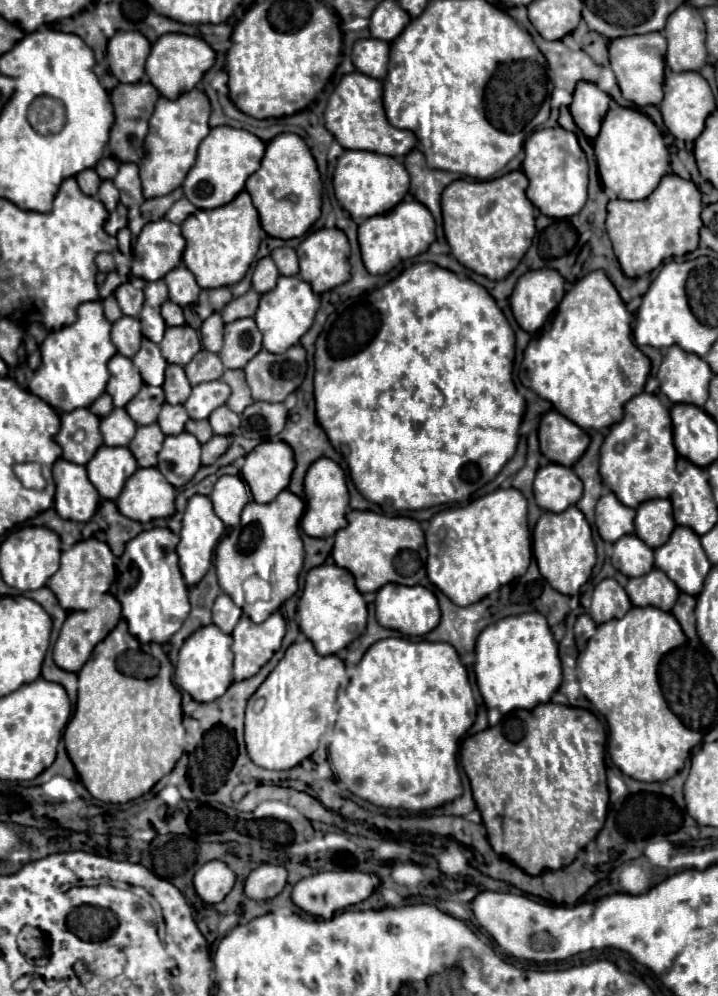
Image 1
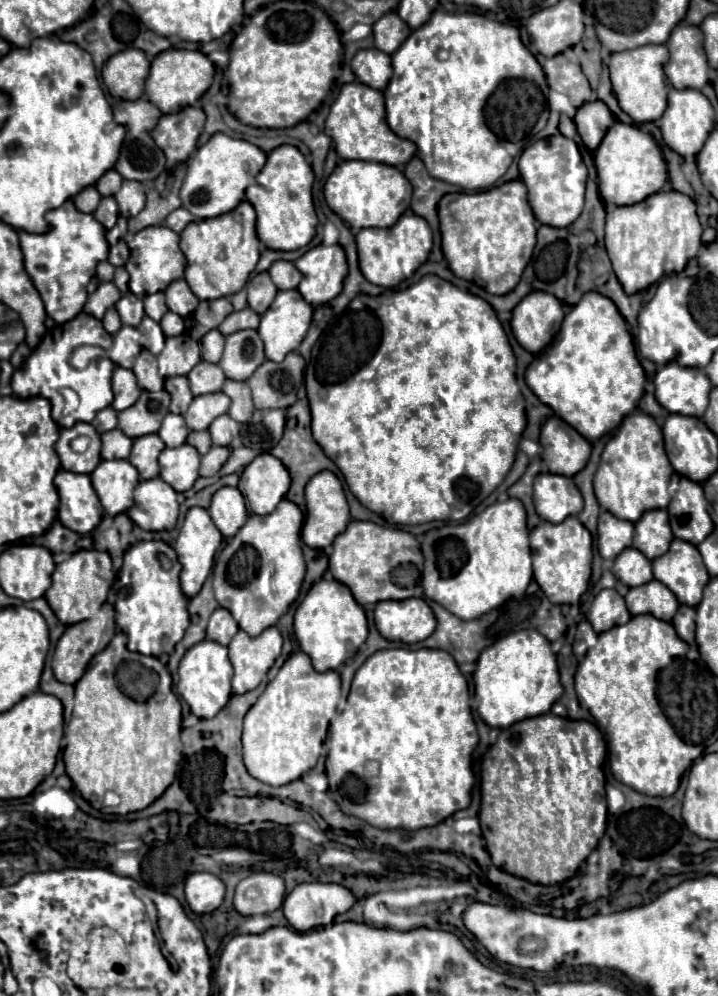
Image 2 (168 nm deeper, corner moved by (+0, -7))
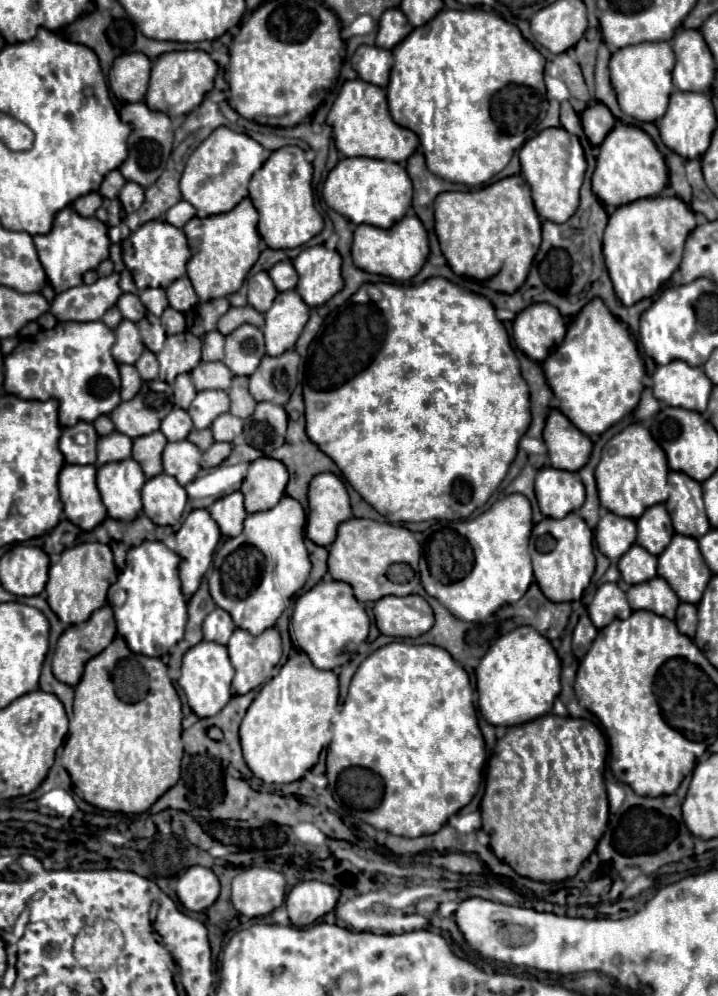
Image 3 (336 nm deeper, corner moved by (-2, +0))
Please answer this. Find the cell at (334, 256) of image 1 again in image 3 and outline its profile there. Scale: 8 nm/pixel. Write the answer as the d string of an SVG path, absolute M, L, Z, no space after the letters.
M324 244L304 248L292 260L300 280L296 290L308 306L320 306L342 290L342 258L338 250L328 250Z

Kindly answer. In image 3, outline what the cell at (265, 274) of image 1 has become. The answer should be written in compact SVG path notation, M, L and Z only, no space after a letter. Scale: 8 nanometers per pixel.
M258 272L252 278L248 278L248 302L252 308L260 310L262 314L272 306L276 294L278 290L270 280L268 272Z

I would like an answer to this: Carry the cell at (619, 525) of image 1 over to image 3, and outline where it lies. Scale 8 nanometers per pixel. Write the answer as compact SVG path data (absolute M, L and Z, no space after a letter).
M608 512L602 516L594 531L598 550L610 560L618 560L628 546L636 540L636 522L632 518L624 518Z

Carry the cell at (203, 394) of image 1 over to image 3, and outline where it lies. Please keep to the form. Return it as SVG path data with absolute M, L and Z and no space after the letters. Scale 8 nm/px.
M202 390L192 400L188 414L194 422L194 428L202 430L212 424L212 420L230 408L230 396L224 390Z

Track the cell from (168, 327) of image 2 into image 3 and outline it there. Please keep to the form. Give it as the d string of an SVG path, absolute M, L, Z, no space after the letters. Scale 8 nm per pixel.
M166 308L164 314L160 316L162 320L162 326L166 330L166 334L178 334L178 332L184 332L186 330L186 320L184 320L184 314L174 310L174 308Z

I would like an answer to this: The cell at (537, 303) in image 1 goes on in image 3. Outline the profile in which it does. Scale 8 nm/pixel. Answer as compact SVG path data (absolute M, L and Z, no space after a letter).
M536 302L516 314L514 342L532 360L542 362L566 334L566 320L548 302Z

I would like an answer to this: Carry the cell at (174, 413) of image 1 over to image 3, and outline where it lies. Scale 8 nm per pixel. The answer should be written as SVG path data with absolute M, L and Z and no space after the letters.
M172 408L172 412L162 420L162 426L160 426L160 432L170 442L184 440L190 430L192 430L192 420L190 420L188 412L182 408Z

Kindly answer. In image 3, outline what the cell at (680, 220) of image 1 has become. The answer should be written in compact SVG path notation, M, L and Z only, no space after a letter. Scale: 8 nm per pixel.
M652 196L624 206L618 206L608 220L604 232L604 260L624 306L632 306L642 298L652 296L682 262L684 242L698 226L690 206L678 196Z

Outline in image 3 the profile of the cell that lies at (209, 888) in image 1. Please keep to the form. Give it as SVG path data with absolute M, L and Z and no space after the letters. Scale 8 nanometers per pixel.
M190 866L178 880L176 892L186 910L200 912L216 902L220 894L220 882L210 868Z

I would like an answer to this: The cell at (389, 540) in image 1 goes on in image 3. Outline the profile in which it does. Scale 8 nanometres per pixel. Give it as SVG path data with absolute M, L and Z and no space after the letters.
M350 518L338 526L338 536L330 546L328 556L328 572L332 566L332 578L348 582L354 588L354 594L360 602L380 600L382 596L406 596L412 594L412 584L393 584L382 581L386 576L388 566L394 562L406 562L418 570L420 560L420 544L414 534L404 526L392 526L388 522L376 522L366 518Z

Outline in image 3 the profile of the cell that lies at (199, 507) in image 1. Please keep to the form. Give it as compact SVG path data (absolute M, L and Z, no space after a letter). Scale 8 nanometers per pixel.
M204 508L192 510L176 532L176 552L182 558L178 570L186 598L198 590L204 572L212 564L212 554L218 540L220 528Z

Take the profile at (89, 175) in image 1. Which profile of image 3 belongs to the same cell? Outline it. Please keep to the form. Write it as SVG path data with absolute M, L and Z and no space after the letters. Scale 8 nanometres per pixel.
M88 192L84 196L80 196L78 200L74 200L72 208L78 212L78 214L84 214L84 216L94 216L94 212L98 210L102 202L102 196L98 192Z

